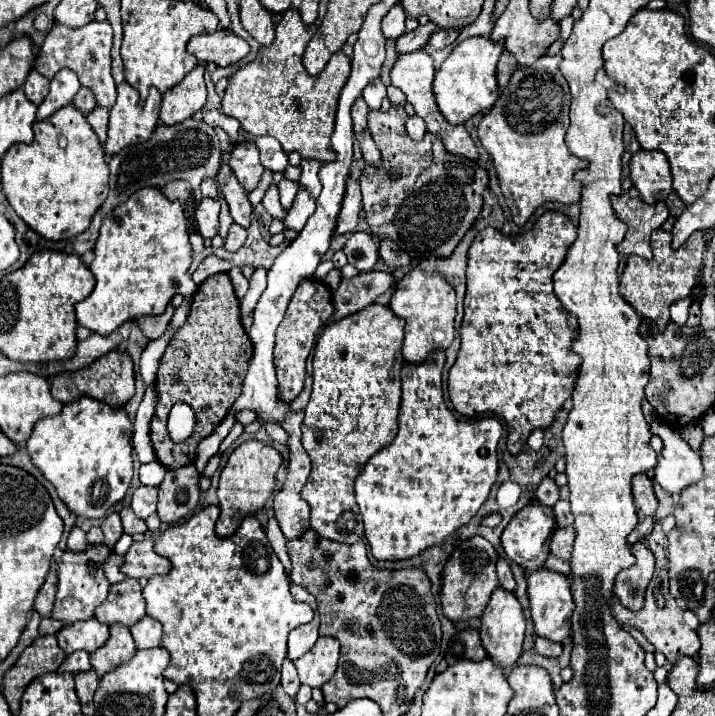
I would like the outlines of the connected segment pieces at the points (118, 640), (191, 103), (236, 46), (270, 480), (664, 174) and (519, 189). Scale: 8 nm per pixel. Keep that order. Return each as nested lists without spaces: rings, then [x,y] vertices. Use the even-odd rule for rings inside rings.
[[[110,626],[110,638],[94,654],[90,654],[90,664],[102,678],[106,672],[128,662],[136,654],[134,638],[126,626]]]
[[[198,64],[186,78],[176,84],[170,92],[162,96],[160,120],[166,126],[184,122],[186,118],[200,112],[206,104],[206,84],[204,84],[204,66]]]
[[[218,30],[214,34],[196,36],[188,42],[188,52],[200,62],[214,62],[216,66],[230,66],[242,60],[250,46],[246,40],[238,38],[230,30]]]
[[[258,440],[244,442],[230,454],[226,466],[222,468],[218,484],[218,498],[220,498],[220,518],[216,522],[218,536],[222,538],[232,536],[248,514],[256,514],[266,506],[266,500],[274,492],[276,474],[280,466],[282,466],[280,452]]]
[[[640,148],[630,158],[630,178],[646,204],[664,200],[672,190],[668,158],[660,150]]]
[[[554,54],[554,56],[538,58],[532,66],[518,68],[512,74],[508,86],[502,90],[498,102],[492,106],[490,112],[484,114],[478,126],[478,138],[494,162],[506,206],[510,208],[512,220],[518,226],[524,226],[526,220],[532,216],[532,212],[544,202],[574,204],[580,200],[582,186],[580,182],[574,180],[574,172],[584,168],[586,162],[568,154],[568,148],[564,144],[564,134],[570,126],[570,120],[568,120],[570,90],[564,76],[558,70],[558,64],[560,64],[560,54]]]

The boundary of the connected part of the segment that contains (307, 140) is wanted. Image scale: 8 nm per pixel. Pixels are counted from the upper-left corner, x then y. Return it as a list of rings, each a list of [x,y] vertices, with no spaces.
[[[290,8],[276,26],[274,42],[266,48],[260,48],[258,56],[250,64],[246,64],[244,68],[240,68],[236,74],[230,76],[228,88],[222,96],[222,112],[226,116],[236,118],[242,124],[242,128],[252,136],[274,136],[282,144],[286,154],[296,150],[302,154],[302,158],[332,162],[332,158],[336,158],[330,146],[330,136],[334,132],[334,114],[336,114],[340,90],[351,72],[351,60],[342,52],[336,52],[332,54],[320,76],[310,76],[302,66],[302,54],[310,40],[308,34],[310,34],[308,26],[302,22],[300,14],[294,8]]]

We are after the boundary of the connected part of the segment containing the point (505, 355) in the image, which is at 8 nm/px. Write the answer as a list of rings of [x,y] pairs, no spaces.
[[[546,212],[542,214],[534,228],[522,236],[510,238],[504,236],[500,230],[496,228],[484,228],[472,242],[470,250],[468,250],[468,268],[466,268],[466,300],[464,300],[464,320],[462,320],[462,328],[460,328],[460,338],[462,338],[462,346],[458,352],[458,358],[454,362],[454,366],[450,368],[450,376],[448,376],[448,394],[450,394],[450,402],[454,406],[454,410],[462,416],[478,416],[478,414],[496,414],[498,418],[502,418],[508,424],[508,452],[510,454],[518,454],[522,450],[522,446],[526,444],[528,436],[532,430],[540,428],[548,428],[554,420],[554,414],[562,408],[562,404],[572,396],[572,386],[574,386],[574,378],[576,378],[576,366],[580,366],[580,356],[574,354],[572,350],[568,350],[568,342],[572,342],[572,334],[576,334],[576,318],[572,318],[564,306],[560,306],[554,290],[552,290],[552,274],[558,270],[558,266],[564,262],[568,248],[572,246],[572,242],[576,240],[576,226],[570,222],[570,218],[562,212]]]

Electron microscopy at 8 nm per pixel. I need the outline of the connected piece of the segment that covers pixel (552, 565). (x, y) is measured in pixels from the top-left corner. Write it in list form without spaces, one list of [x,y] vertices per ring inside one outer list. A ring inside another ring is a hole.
[[[548,556],[542,568],[546,568],[546,570],[554,570],[554,572],[560,572],[560,574],[564,574],[564,576],[570,574],[570,566],[568,566],[568,562],[566,562],[566,560],[560,560],[560,558],[554,558],[554,556]]]

